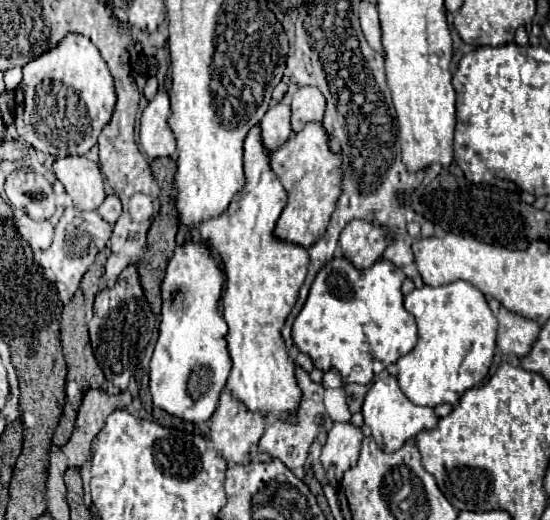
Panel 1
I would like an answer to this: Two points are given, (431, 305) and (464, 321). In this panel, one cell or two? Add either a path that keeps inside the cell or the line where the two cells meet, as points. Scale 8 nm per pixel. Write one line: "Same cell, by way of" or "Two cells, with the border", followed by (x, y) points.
Same cell, by way of (447, 311), (465, 320)

